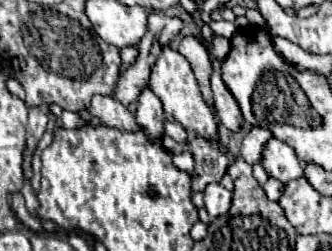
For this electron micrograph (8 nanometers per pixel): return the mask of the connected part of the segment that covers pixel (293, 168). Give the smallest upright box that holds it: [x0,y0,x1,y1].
[260,137,304,183]

